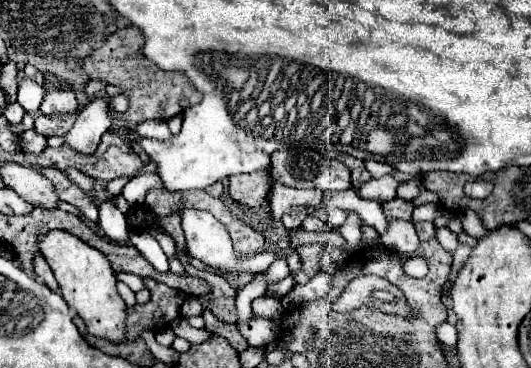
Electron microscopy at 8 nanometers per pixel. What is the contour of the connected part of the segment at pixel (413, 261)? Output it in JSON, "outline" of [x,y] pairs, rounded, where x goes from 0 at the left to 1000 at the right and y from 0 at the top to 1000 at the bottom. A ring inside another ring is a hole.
{"outline":[[[778,693],[765,701],[759,731],[780,755],[797,755],[806,739],[806,717],[798,698]]]}

